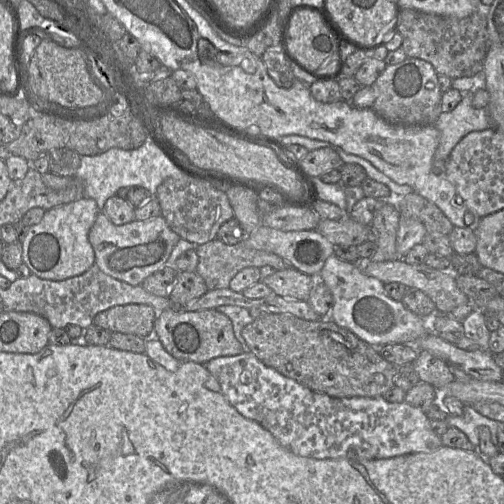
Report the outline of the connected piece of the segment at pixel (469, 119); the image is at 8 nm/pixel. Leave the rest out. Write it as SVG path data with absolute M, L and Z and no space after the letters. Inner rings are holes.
M461 92L460 103L450 112L441 113L434 125L440 132L434 159L436 167L444 171L444 165L457 143L470 132L493 127L487 107L477 109L472 105L473 92Z

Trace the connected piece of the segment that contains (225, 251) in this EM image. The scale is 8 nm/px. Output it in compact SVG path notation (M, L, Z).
M216 238L207 243L197 245L195 250L198 255L196 272L204 279L208 290L229 288L232 278L247 267L261 268L269 265L276 271L291 267L288 262L276 254L250 247L246 243L246 239L240 243L228 245Z

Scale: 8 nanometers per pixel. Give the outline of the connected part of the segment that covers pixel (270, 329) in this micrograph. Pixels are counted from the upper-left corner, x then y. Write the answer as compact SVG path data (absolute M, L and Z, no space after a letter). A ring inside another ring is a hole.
M268 313L246 325L242 329L242 337L248 350L264 365L328 396L380 397L395 386L394 376L397 367L383 359L378 348L367 344L351 331L334 323L330 318L308 321L293 315Z

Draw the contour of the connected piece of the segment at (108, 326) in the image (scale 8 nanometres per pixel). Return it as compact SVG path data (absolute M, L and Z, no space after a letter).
M145 304L118 305L98 313L93 324L112 333L134 334L147 339L154 334L158 313Z

